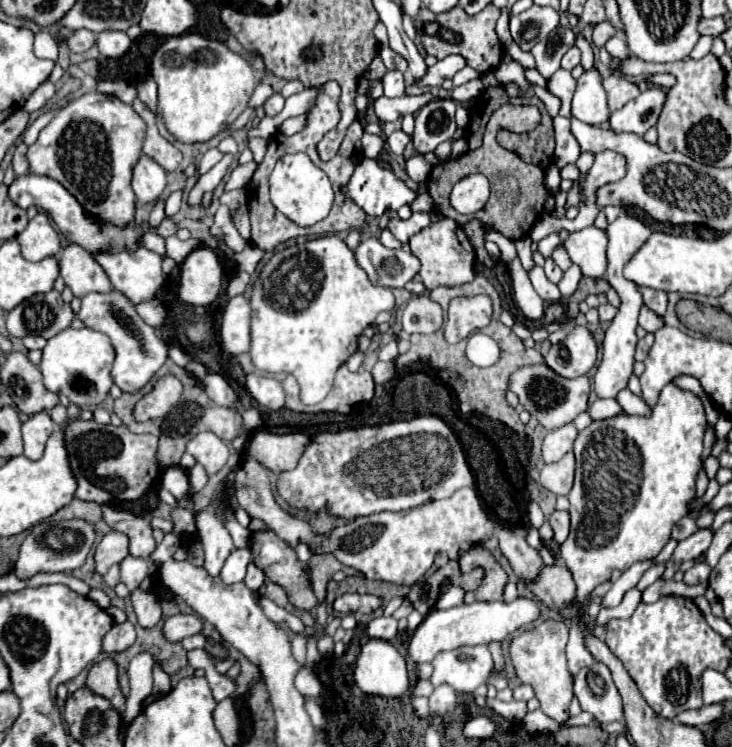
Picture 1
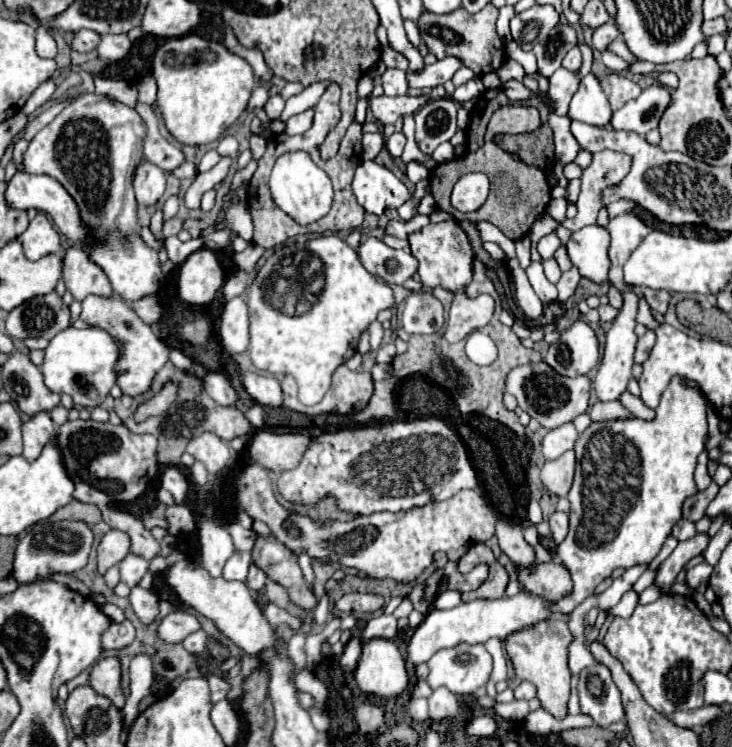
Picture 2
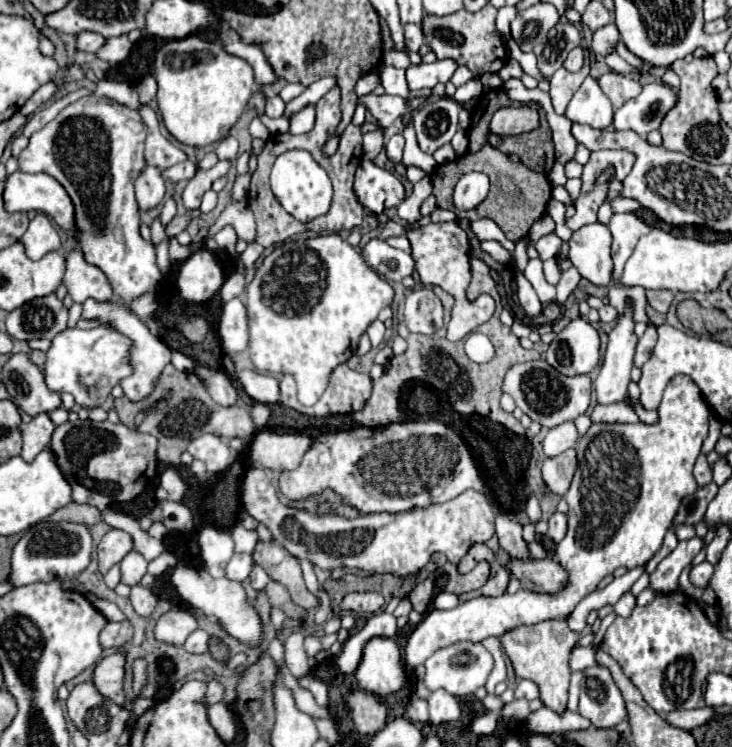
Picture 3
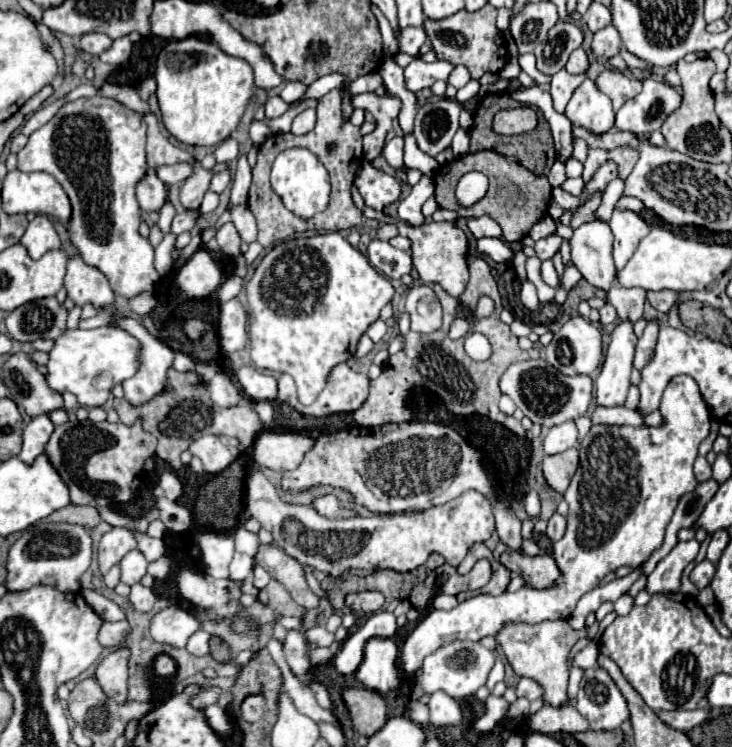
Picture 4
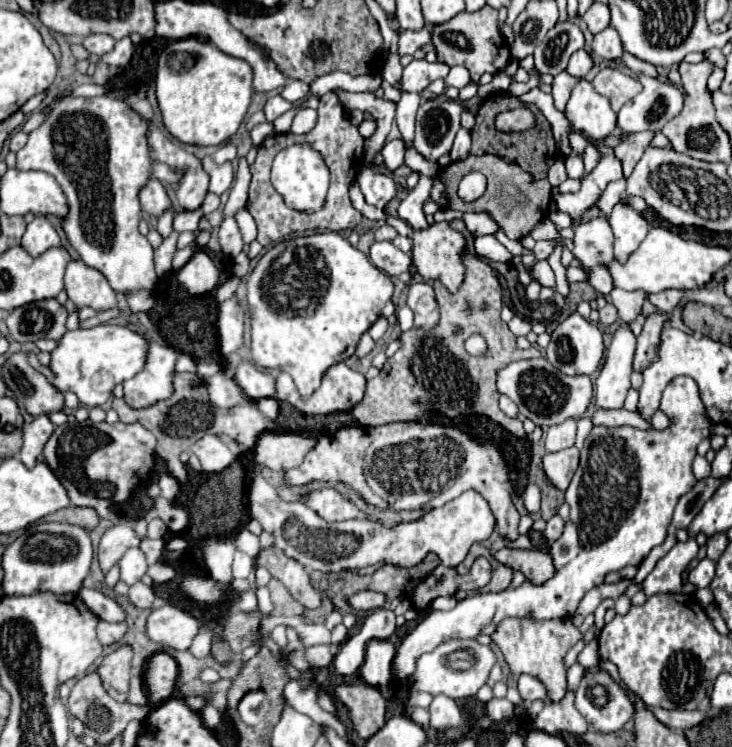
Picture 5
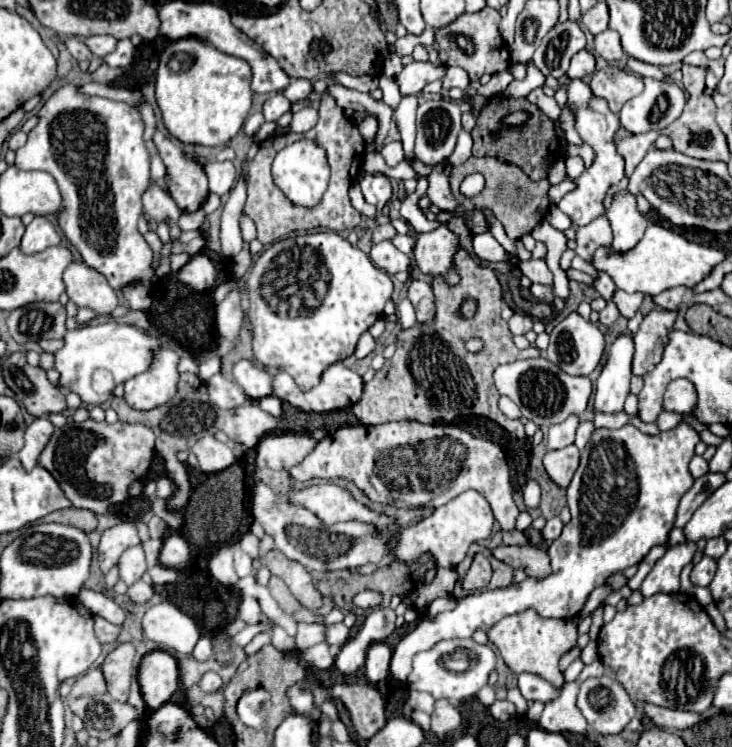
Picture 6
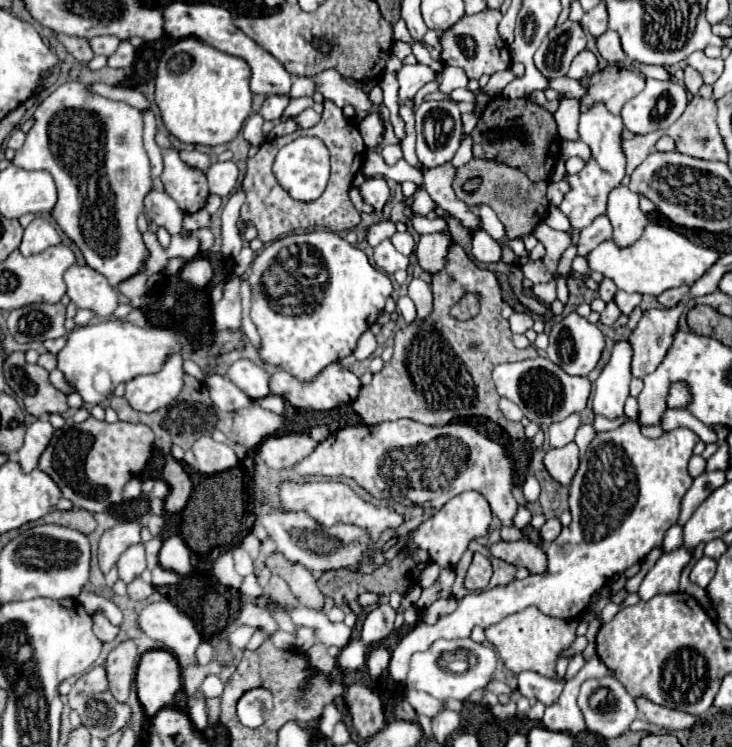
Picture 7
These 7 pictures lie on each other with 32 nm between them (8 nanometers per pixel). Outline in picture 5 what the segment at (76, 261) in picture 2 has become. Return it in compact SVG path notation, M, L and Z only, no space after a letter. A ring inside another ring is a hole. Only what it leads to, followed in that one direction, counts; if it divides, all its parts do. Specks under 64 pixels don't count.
M72 260L66 268L64 286L68 298L78 306L92 306L94 310L108 310L116 306L116 292L110 288L106 276L82 260Z

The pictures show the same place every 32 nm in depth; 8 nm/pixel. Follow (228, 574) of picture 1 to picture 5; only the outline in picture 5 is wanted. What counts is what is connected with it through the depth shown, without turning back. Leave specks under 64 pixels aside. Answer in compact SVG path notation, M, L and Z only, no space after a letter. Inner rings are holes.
M236 552L234 556L234 564L232 564L232 572L234 572L234 578L248 578L250 572L252 572L254 564L252 564L252 558L242 554L242 552Z

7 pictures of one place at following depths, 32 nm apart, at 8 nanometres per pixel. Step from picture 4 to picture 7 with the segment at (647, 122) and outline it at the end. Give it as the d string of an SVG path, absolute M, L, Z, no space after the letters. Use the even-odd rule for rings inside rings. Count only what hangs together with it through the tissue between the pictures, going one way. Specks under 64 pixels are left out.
M646 78L646 88L624 104L620 116L626 130L648 134L652 130L666 130L674 124L682 116L686 104L686 88L676 80L660 82Z

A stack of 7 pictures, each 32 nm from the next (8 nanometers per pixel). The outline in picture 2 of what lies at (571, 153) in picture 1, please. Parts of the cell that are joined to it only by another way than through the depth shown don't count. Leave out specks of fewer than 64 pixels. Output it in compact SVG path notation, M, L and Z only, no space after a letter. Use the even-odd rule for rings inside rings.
M550 110L550 126L554 130L554 142L556 142L556 164L574 162L580 152L580 146L570 132L570 118L558 116Z

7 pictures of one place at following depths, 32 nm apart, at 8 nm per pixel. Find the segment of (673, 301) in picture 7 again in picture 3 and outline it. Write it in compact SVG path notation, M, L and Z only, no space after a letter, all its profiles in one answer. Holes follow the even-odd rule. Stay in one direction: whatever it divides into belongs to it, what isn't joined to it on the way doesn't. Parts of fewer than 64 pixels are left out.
M646 290L646 298L648 298L648 304L658 310L658 312L666 312L674 294L670 290Z

